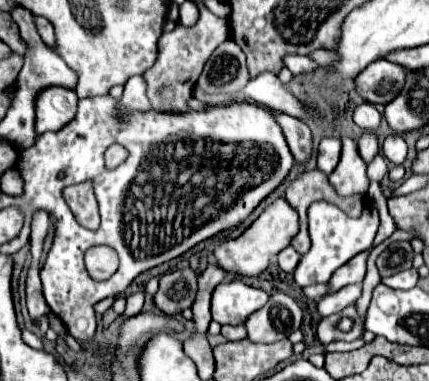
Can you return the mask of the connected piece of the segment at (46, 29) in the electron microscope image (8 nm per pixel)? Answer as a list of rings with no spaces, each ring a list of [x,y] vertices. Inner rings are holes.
[[[37,16],[35,24],[37,24],[37,30],[39,30],[43,42],[45,42],[47,46],[55,46],[55,30],[53,30],[51,22],[45,20],[45,18],[41,18],[41,16]]]

